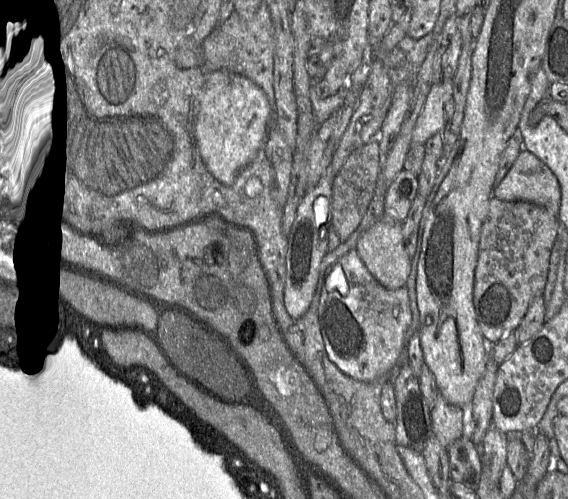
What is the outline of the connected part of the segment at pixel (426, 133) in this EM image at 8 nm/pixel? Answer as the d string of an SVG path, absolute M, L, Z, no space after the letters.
M452 79L431 85L412 132L412 143L424 144L431 136L445 129L447 121L444 106L453 98L452 86Z

